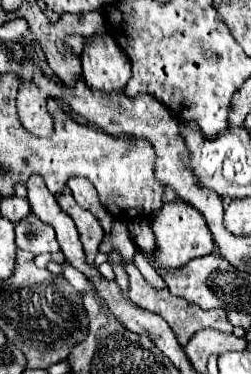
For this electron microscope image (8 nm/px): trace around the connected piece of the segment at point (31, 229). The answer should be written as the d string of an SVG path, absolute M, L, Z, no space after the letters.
M32 213L24 217L20 223L16 223L16 247L26 249L34 255L60 251L58 241L54 237L54 229L50 225L44 225Z

